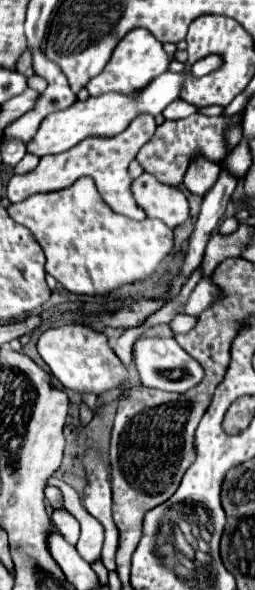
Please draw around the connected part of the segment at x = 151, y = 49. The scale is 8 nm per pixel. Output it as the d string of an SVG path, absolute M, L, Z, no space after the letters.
M131 29L131 33L127 33L127 37L123 37L123 41L119 41L119 45L113 49L113 55L105 65L105 69L87 83L87 91L91 95L99 95L107 91L131 95L143 89L147 81L151 81L153 77L165 73L169 67L169 61L171 59L163 51L163 43L159 43L151 33L147 33L147 29Z

